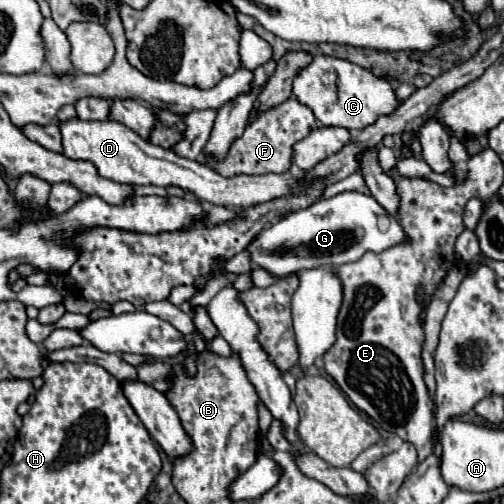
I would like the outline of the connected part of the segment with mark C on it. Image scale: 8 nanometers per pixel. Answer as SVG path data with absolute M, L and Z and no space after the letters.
M315 56L293 80L293 92L297 100L309 106L315 118L323 126L343 126L349 130L363 130L371 126L379 116L391 114L397 108L395 90L387 80L373 76L369 70L351 64L349 60L333 56Z

